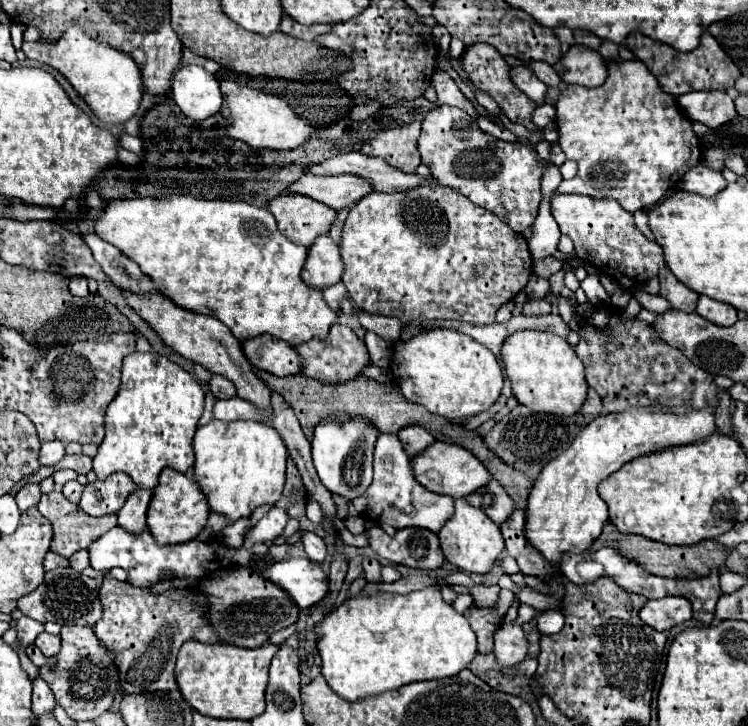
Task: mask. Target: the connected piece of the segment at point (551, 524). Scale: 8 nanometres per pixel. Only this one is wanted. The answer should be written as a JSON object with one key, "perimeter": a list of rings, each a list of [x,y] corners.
{"perimeter":[[[632,406],[626,412],[596,418],[582,428],[568,450],[550,460],[536,478],[528,498],[524,536],[558,570],[564,552],[588,550],[608,522],[608,506],[598,494],[600,480],[642,454],[698,442],[712,432],[716,432],[714,408],[696,410],[690,406],[670,406],[666,412],[652,410],[650,406]]]}

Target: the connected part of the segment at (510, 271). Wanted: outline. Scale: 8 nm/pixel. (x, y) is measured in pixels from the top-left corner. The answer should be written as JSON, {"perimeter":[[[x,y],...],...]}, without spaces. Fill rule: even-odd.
{"perimeter":[[[424,184],[406,192],[372,192],[362,198],[344,222],[340,254],[344,262],[342,282],[360,310],[412,320],[462,320],[476,326],[492,324],[502,304],[524,290],[532,274],[532,256],[522,234],[516,234],[496,214],[484,210],[458,190],[440,184]]]}

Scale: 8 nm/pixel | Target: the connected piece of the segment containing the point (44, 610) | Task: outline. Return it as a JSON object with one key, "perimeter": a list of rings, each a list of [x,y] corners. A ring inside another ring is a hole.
{"perimeter":[[[56,568],[46,572],[44,582],[28,596],[18,600],[18,610],[24,616],[30,616],[42,624],[58,622],[58,624],[80,624],[80,626],[94,626],[102,616],[102,606],[98,598],[98,586],[92,578],[74,572],[72,568]]]}

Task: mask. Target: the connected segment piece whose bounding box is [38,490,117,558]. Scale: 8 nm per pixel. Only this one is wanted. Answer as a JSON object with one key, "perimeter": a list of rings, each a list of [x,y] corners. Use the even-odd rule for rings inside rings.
{"perimeter":[[[52,490],[50,494],[42,494],[38,510],[42,512],[44,518],[50,520],[50,524],[54,528],[54,538],[52,538],[50,550],[56,552],[56,554],[60,554],[60,556],[64,556],[64,558],[70,558],[76,550],[86,550],[98,536],[102,536],[104,532],[108,532],[108,530],[115,527],[117,520],[115,513],[100,518],[88,516],[86,512],[80,510],[78,504],[68,502],[60,490],[58,492]]]}

